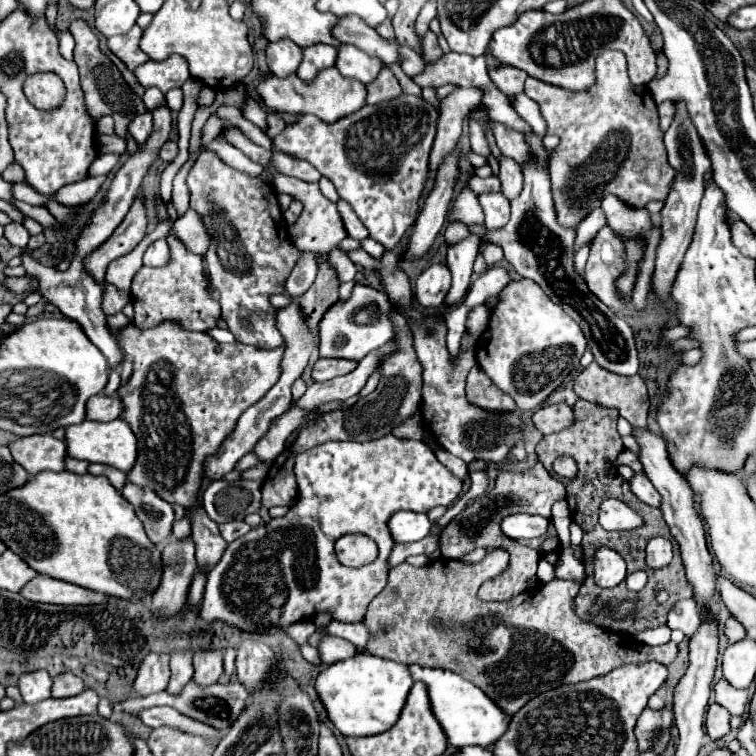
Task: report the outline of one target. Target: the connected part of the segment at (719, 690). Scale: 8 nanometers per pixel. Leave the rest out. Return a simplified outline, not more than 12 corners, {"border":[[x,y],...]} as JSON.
{"border":[[715,683],[715,701],[731,715],[745,715],[749,691]]}

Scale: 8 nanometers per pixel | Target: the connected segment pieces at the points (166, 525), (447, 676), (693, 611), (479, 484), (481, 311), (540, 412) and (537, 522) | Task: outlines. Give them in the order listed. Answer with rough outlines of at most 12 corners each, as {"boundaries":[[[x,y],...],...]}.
{"boundaries":[[[123,487],[153,543],[171,535],[173,505],[153,489]],[[411,665],[451,745],[489,747],[511,717],[477,685]],[[677,601],[669,611],[671,629],[691,639],[701,625],[697,603]],[[487,467],[471,471],[467,497],[475,499],[487,491]],[[477,305],[469,311],[466,327],[476,340],[487,329],[489,309]],[[567,403],[541,407],[533,423],[541,433],[559,433],[573,425]],[[527,513],[509,515],[501,529],[511,539],[545,537],[551,521]]]}

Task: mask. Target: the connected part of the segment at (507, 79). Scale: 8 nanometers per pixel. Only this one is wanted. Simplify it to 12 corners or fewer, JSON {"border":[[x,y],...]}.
{"border":[[512,66],[489,69],[489,76],[506,95],[522,92],[528,74]]}

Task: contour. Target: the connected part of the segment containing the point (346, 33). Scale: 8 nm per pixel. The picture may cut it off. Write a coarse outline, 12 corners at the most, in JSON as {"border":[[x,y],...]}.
{"border":[[359,17],[339,19],[333,33],[387,65],[401,65],[401,43],[383,39]]}

